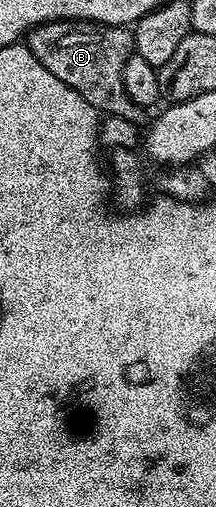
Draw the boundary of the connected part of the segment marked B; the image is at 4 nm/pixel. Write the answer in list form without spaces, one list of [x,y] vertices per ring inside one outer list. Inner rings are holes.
[[[54,19],[50,23],[42,23],[38,27],[26,32],[24,45],[52,73],[52,77],[60,77],[64,85],[68,85],[88,105],[92,105],[103,116],[133,116],[136,105],[131,102],[128,93],[124,89],[124,77],[122,70],[128,61],[128,57],[135,54],[134,36],[129,26],[112,27],[108,23],[91,23],[81,19]]]

